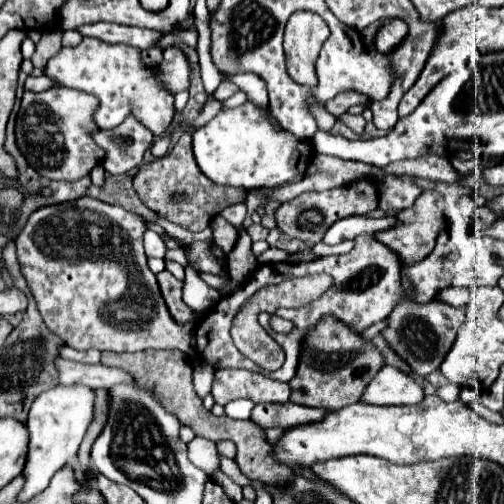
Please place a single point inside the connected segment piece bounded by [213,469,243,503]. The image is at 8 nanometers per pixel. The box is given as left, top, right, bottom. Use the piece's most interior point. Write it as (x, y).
(234, 491)

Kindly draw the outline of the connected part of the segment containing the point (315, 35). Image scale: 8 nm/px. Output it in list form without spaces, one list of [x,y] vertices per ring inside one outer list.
[[[297,12],[289,18],[285,28],[285,62],[289,76],[303,86],[317,86],[315,76],[315,60],[317,54],[329,36],[329,26],[319,14],[313,12]]]

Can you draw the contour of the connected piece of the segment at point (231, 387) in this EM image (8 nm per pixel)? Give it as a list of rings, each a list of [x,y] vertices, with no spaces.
[[[217,370],[211,394],[217,404],[227,404],[237,398],[249,398],[255,404],[287,402],[291,388],[285,382],[265,378],[251,370]]]

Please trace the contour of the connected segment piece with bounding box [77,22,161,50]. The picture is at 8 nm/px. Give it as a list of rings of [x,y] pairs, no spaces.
[[[105,22],[79,26],[77,30],[83,36],[97,36],[99,40],[109,42],[109,44],[127,44],[141,50],[149,50],[157,46],[161,40],[161,34],[155,30],[143,30],[143,28],[121,26],[121,24],[105,24]]]

